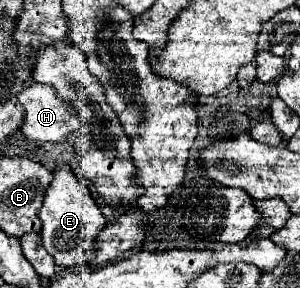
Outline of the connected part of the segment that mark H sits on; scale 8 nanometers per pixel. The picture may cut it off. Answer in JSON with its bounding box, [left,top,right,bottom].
[18,83,82,143]

